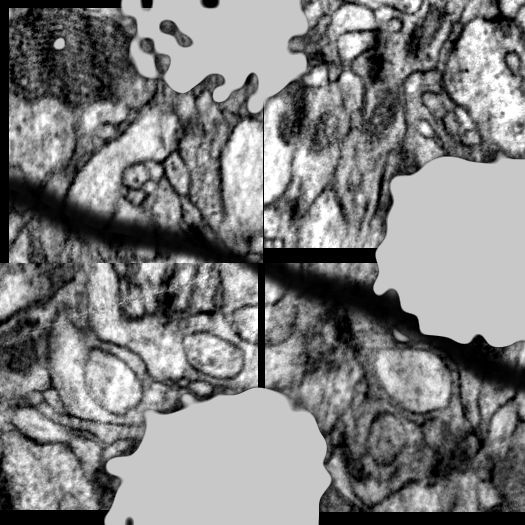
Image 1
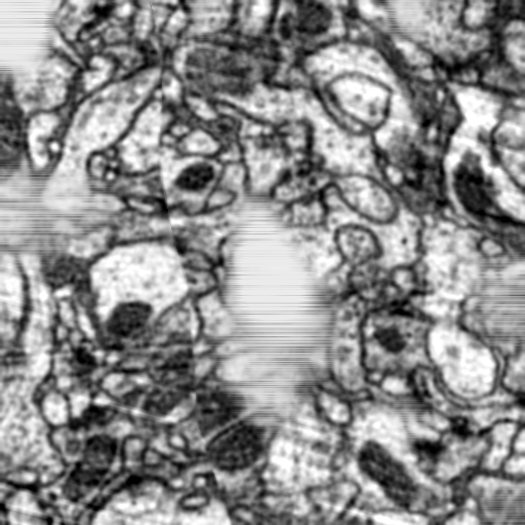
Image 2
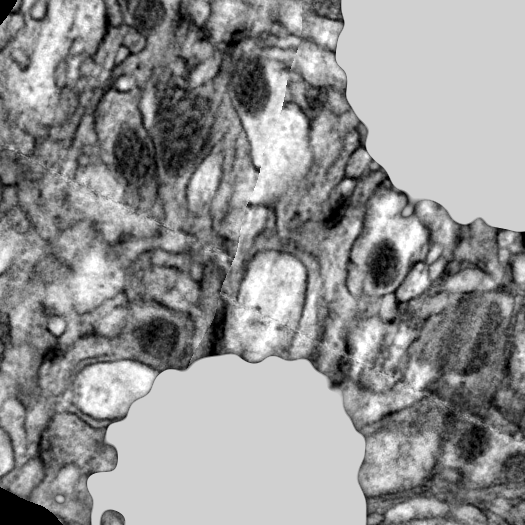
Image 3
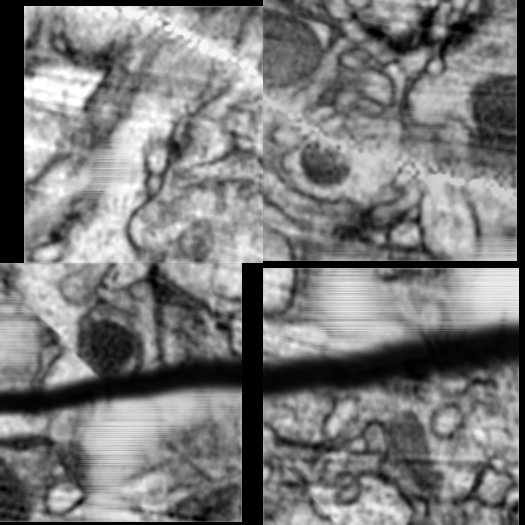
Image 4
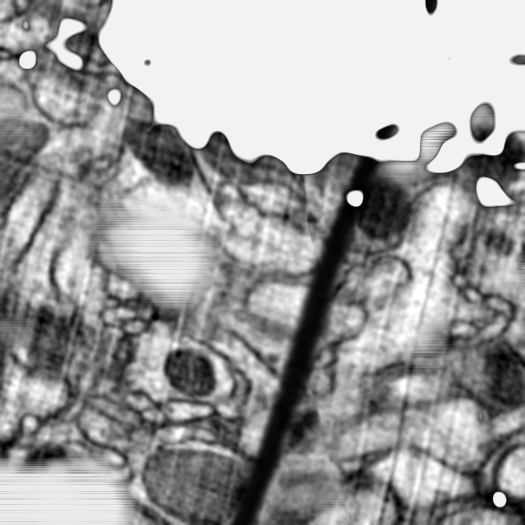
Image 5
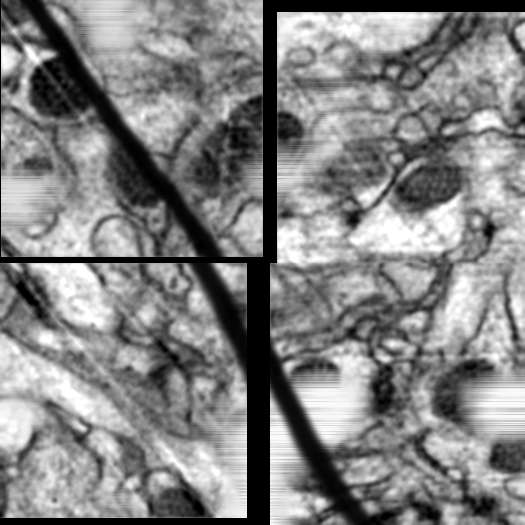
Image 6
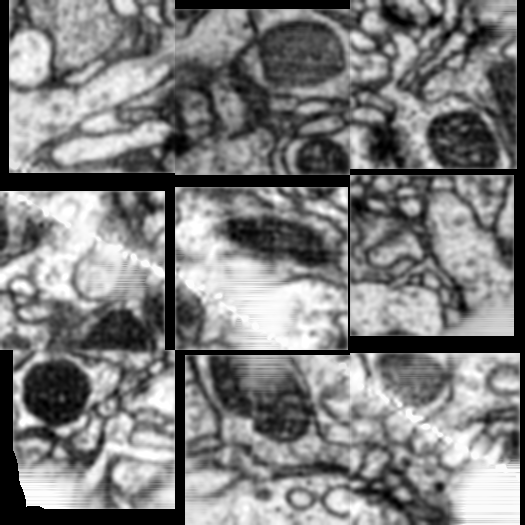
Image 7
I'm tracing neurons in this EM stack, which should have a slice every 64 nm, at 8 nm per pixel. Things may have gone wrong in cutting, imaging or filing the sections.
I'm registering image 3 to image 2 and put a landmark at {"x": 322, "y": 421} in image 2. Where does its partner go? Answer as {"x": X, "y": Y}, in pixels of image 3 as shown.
{"x": 120, "y": 236}

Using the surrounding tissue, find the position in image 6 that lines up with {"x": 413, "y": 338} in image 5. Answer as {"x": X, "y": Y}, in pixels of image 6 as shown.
{"x": 54, "y": 289}

